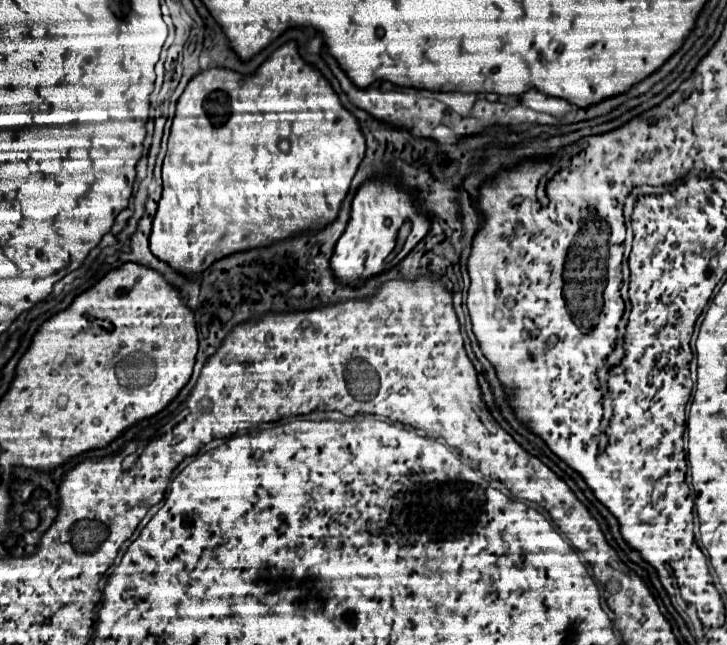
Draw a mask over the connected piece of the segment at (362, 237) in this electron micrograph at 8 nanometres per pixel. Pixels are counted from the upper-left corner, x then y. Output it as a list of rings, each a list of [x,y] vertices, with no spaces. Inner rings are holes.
[[[362,184],[360,192],[356,192],[354,202],[352,202],[352,216],[350,216],[348,228],[336,242],[336,250],[330,258],[330,270],[332,270],[334,278],[340,280],[340,284],[350,284],[350,286],[358,284],[360,286],[362,280],[370,280],[372,276],[398,266],[400,260],[404,260],[408,256],[408,252],[420,242],[420,238],[426,236],[426,232],[428,232],[428,216],[424,216],[416,208],[414,196],[408,196],[408,192],[404,192],[404,188],[396,188],[396,184]],[[404,222],[410,222],[412,230],[404,242],[398,242],[398,232]]]

